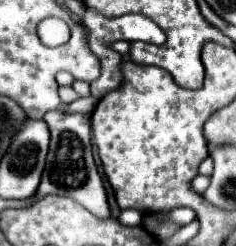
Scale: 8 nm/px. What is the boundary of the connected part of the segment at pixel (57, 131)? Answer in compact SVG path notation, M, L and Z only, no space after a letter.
M49 111L45 113L45 123L51 131L51 145L47 155L47 165L43 171L41 185L33 195L35 201L41 199L41 193L65 193L77 203L85 205L97 219L109 217L109 205L103 181L97 173L93 155L91 155L91 117L81 113L63 113L63 111Z

